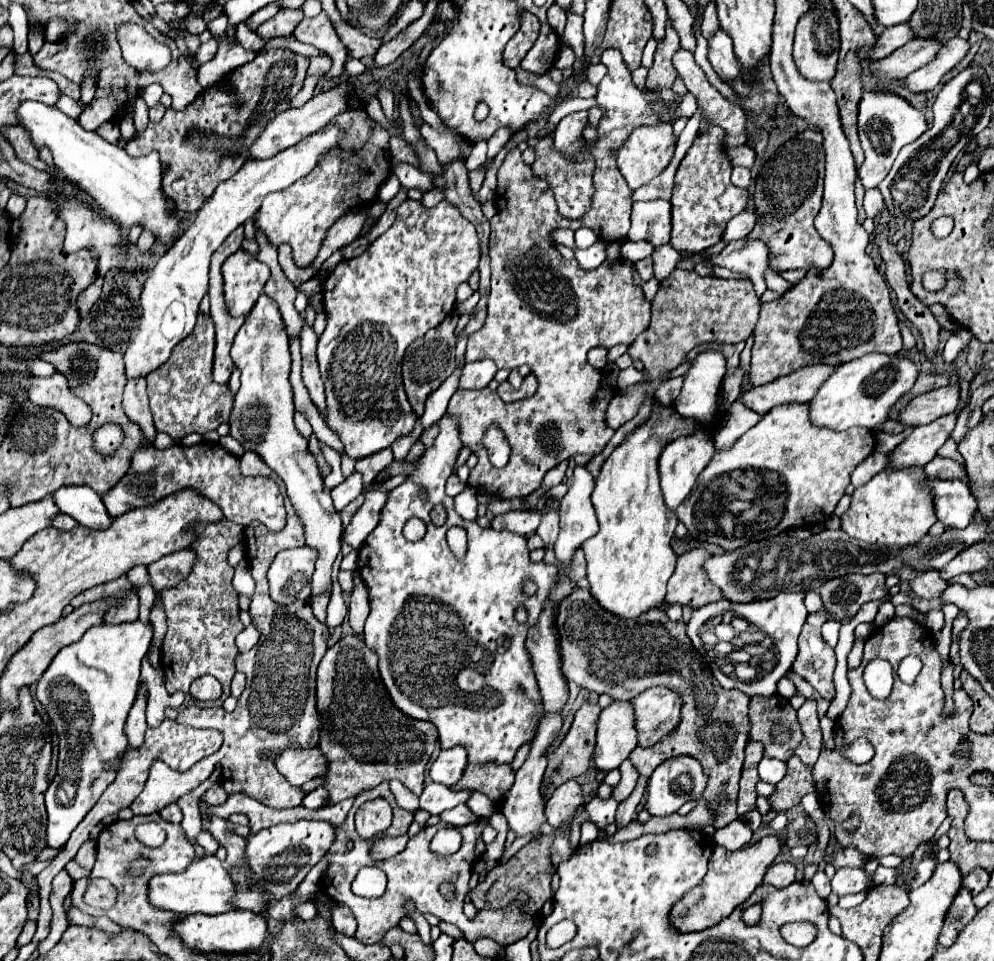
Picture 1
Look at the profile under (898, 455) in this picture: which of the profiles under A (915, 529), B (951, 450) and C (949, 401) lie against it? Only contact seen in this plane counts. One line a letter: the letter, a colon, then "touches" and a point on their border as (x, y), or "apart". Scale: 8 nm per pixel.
A: touches (904, 468)
B: touches (942, 445)
C: touches (934, 419)

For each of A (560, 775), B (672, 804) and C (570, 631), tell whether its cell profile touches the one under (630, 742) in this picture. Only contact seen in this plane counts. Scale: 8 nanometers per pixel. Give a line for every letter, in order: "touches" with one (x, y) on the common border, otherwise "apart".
A: touches (595, 736)
B: apart
C: touches (622, 700)

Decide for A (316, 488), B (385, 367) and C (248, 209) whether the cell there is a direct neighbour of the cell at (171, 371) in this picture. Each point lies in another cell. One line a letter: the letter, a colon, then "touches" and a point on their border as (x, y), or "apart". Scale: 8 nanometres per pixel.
A: touches (230, 409)
B: apart
C: touches (176, 345)

